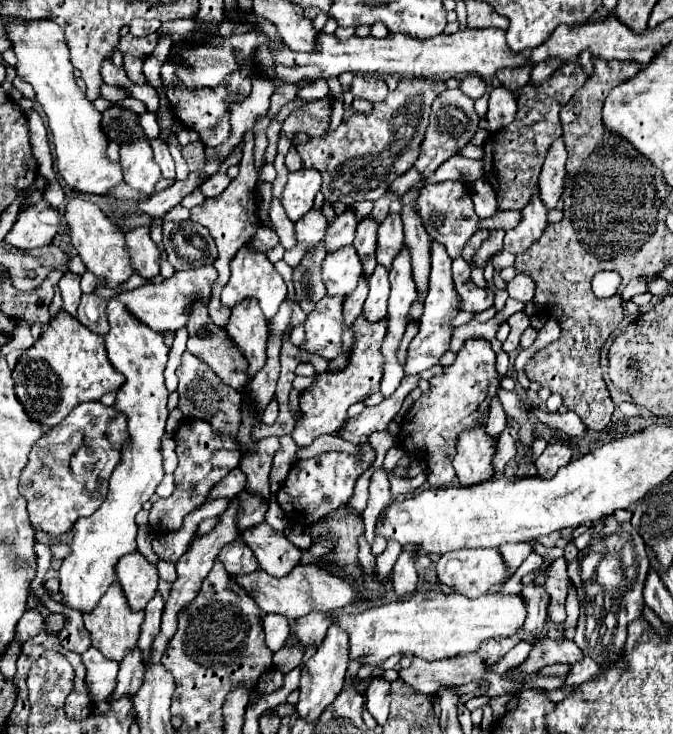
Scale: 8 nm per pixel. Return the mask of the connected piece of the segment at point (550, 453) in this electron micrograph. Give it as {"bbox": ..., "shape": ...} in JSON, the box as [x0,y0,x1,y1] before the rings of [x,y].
{"bbox":[535,443,571,479],"shape":[[[551,443],[547,445],[545,453],[535,461],[537,475],[549,479],[557,473],[559,467],[567,465],[569,461],[571,461],[571,449],[565,443]]]}

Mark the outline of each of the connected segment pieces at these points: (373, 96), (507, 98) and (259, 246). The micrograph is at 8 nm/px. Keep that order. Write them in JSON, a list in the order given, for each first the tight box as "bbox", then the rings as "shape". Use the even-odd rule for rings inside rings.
[{"bbox":[351,75,387,103],"shape":[[[355,75],[351,83],[351,93],[355,97],[365,97],[371,103],[383,101],[387,95],[387,83],[375,75]]]},{"bbox":[487,87,517,133],"shape":[[[495,87],[491,91],[489,111],[487,111],[487,121],[489,121],[491,133],[497,133],[503,127],[507,127],[515,119],[515,113],[517,113],[515,95],[511,91],[507,91],[505,87]]]},{"bbox":[245,227,279,253],"shape":[[[259,227],[257,233],[253,235],[253,239],[245,245],[247,249],[255,249],[255,251],[261,251],[261,253],[267,253],[273,245],[279,243],[279,237],[273,229],[267,229],[267,227]]]}]

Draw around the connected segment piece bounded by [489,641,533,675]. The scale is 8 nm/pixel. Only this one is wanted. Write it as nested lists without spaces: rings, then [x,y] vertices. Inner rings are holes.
[[[521,641],[517,647],[513,647],[503,659],[501,659],[501,663],[499,665],[491,665],[491,673],[497,673],[497,675],[503,675],[505,671],[509,671],[511,667],[515,667],[515,665],[519,665],[519,663],[523,663],[525,659],[527,659],[527,655],[529,655],[529,651],[531,651],[531,643],[529,641]]]

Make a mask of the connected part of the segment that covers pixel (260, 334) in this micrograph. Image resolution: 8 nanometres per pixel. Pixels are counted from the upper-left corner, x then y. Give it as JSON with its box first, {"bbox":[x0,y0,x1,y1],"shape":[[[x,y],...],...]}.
{"bbox":[225,301,267,381],"shape":[[[243,301],[231,311],[231,319],[225,327],[227,337],[241,349],[249,367],[247,367],[247,381],[265,365],[265,349],[267,349],[267,321],[259,311],[259,303]]]}

